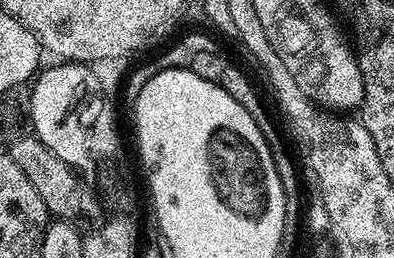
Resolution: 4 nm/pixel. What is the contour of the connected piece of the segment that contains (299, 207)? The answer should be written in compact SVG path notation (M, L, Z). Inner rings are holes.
M216 50L211 54L198 54L195 59L195 72L201 78L221 86L221 90L225 90L225 94L229 94L234 100L241 102L241 106L245 106L245 110L249 110L253 122L257 122L257 130L261 130L261 134L273 154L273 166L277 166L277 178L281 178L281 190L285 190L285 227L287 228L285 232L301 232L299 219L302 221L305 216L305 192L301 187L301 170L299 174L299 168L295 165L295 160L291 157L291 152L287 149L287 144L283 141L283 136L279 133L274 118L267 113L262 98L255 93L254 86L247 81L246 74L233 61L226 60L222 56L222 51Z

